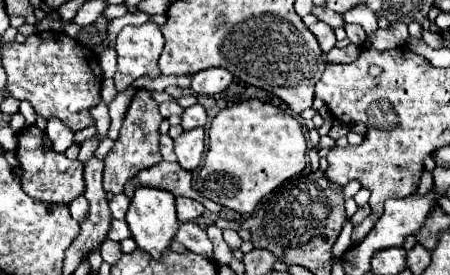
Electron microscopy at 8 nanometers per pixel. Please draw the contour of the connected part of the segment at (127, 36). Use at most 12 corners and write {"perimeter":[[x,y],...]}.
{"perimeter":[[158,25],[124,27],[116,37],[118,93],[140,77],[160,77]]}

